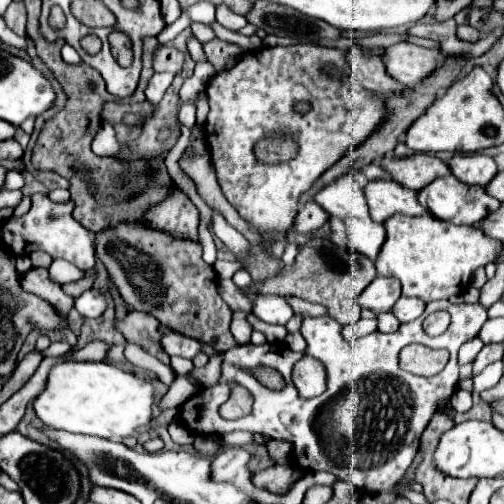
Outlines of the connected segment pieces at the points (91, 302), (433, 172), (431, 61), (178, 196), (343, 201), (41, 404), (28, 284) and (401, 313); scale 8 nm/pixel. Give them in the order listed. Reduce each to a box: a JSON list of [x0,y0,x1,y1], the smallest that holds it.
[[76,288,108,318],[382,154,450,190],[382,42,444,86],[142,186,200,242],[314,172,386,260],[34,360,152,442],[20,268,74,316],[392,296,426,324]]

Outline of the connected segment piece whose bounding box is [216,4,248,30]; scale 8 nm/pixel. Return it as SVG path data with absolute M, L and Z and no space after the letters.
M226 4L222 8L216 8L216 20L228 28L228 30L240 30L242 26L246 26L246 18L236 14L236 12L230 12L230 8L226 8Z

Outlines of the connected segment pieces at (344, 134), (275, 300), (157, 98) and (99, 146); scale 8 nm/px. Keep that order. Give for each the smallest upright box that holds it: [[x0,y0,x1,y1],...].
[[204,44,386,236],[252,294,294,324],[146,72,174,106],[92,124,118,156]]

